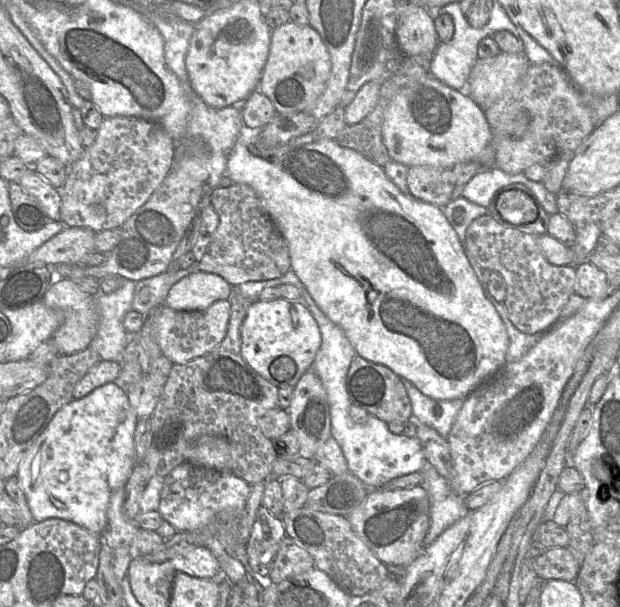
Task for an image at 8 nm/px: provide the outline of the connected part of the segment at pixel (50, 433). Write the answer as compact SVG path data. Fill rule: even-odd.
M109 382L100 387L97 387L86 396L79 399L73 399L72 401L64 405L61 409L59 409L53 416L45 430L37 438L34 444L28 449L18 468L17 477L27 499L33 520L40 522L49 518L63 519L73 522L96 534L97 536L100 536L107 524L107 508L110 497L116 490L121 487L125 487L125 484L132 473L133 467L136 464L134 431L137 425L137 421L138 417L130 406L126 392L123 391L114 382Z

